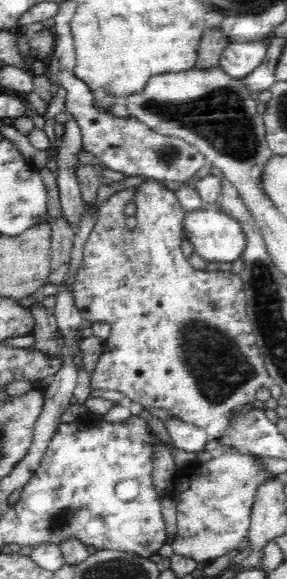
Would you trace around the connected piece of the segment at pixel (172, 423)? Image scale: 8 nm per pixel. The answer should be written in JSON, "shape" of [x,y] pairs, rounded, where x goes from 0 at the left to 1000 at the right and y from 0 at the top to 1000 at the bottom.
{"shape":[[[610,717],[589,718],[582,725],[561,720],[561,725],[582,750],[596,753],[603,767],[617,772],[666,781],[707,777],[725,760],[725,750],[711,739],[617,722]]]}

